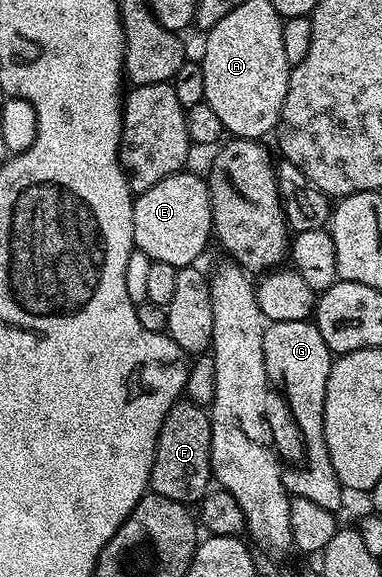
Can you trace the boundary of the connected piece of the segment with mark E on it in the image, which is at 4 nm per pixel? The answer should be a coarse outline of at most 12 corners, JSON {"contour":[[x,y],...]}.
{"contour":[[168,175],[134,198],[134,243],[190,267],[212,241],[205,176]]}

